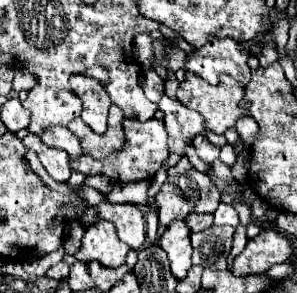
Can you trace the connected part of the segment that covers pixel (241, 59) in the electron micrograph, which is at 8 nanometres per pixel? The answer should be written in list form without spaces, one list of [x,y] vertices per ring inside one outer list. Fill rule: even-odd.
[[[224,37],[224,39],[208,39],[204,47],[198,51],[188,53],[188,59],[184,63],[186,73],[196,73],[210,85],[216,85],[220,81],[220,73],[228,73],[230,77],[238,79],[242,85],[250,81],[250,67],[248,67],[250,53],[242,49],[242,43]]]

